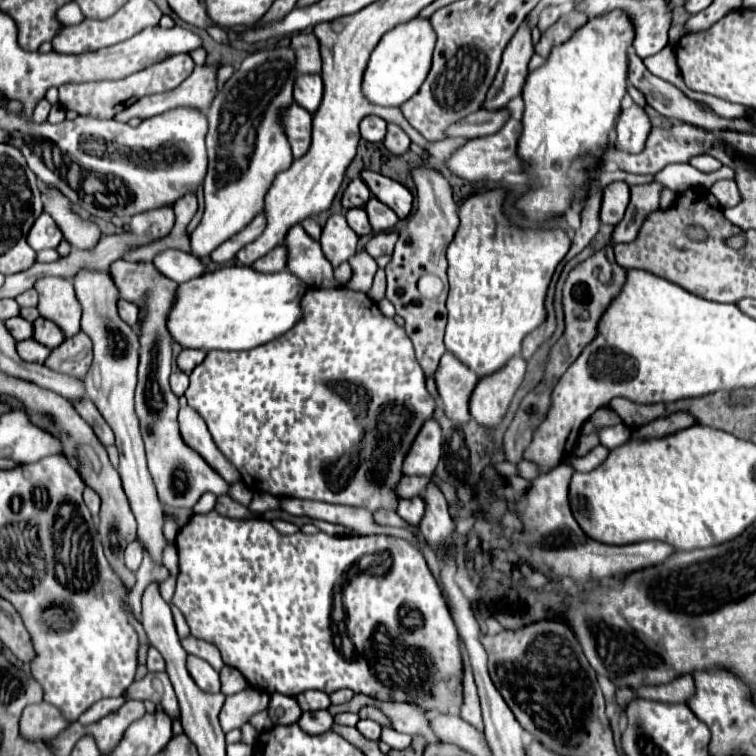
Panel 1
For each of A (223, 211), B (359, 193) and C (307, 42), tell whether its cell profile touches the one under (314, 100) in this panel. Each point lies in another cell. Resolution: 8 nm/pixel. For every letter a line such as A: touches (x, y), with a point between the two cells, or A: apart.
A: touches (292, 87)
B: apart
C: touches (309, 73)

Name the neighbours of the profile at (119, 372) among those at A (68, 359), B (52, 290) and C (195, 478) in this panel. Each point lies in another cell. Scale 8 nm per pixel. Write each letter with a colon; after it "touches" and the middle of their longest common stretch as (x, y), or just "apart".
A: touches (89, 369)
B: touches (79, 303)
C: touches (139, 427)

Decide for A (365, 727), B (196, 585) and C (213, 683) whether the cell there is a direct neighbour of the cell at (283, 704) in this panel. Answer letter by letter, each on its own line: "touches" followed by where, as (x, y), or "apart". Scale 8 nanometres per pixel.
A: apart
B: touches (282, 694)
C: apart

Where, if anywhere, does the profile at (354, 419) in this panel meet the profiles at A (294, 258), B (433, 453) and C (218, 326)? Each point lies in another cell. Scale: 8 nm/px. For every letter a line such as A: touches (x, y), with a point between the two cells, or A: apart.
A: touches (325, 288)
B: touches (412, 444)
C: touches (270, 340)

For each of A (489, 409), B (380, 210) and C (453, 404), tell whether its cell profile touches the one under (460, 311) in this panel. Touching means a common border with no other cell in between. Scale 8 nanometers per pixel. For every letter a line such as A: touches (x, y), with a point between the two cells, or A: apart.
A: touches (500, 368)
B: apart
C: touches (463, 364)

